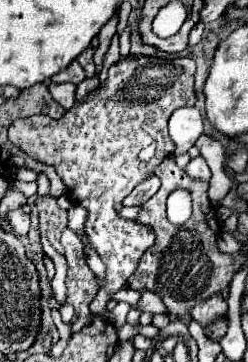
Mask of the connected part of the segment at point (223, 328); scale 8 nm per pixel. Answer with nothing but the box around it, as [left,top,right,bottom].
[203,313,229,343]

